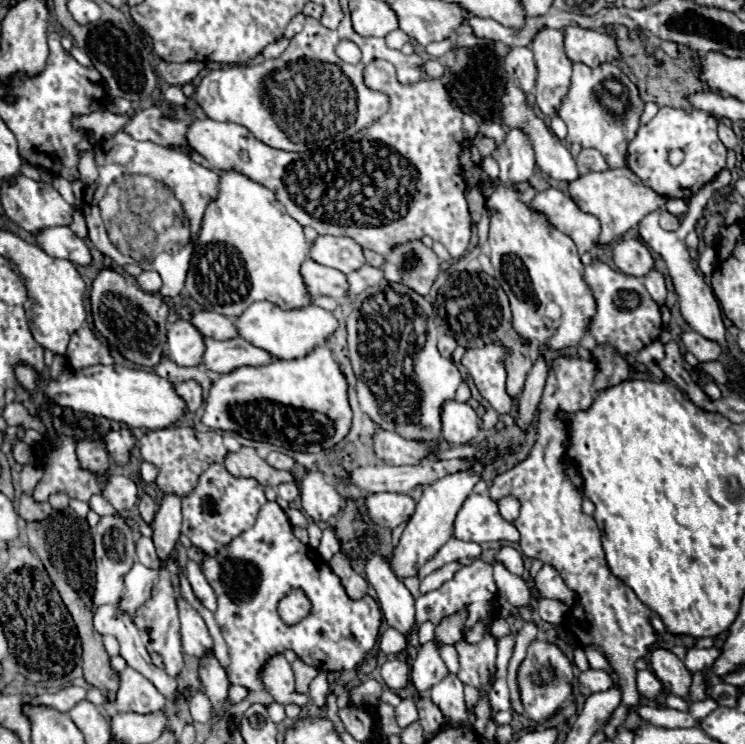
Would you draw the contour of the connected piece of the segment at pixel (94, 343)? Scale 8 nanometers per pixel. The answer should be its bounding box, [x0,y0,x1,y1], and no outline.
[66,326,114,370]

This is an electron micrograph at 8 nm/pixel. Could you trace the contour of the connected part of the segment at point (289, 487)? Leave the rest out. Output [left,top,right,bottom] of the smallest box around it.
[276,482,300,504]

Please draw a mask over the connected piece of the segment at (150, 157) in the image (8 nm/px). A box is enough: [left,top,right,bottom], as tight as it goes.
[94,130,220,239]

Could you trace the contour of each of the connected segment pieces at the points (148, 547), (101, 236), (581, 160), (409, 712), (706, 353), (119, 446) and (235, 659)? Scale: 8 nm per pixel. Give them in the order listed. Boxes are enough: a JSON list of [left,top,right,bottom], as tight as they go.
[[136,536,162,568],[88,224,132,266],[576,148,608,174],[396,698,418,728],[682,330,722,362],[104,428,134,466],[202,502,380,690]]

